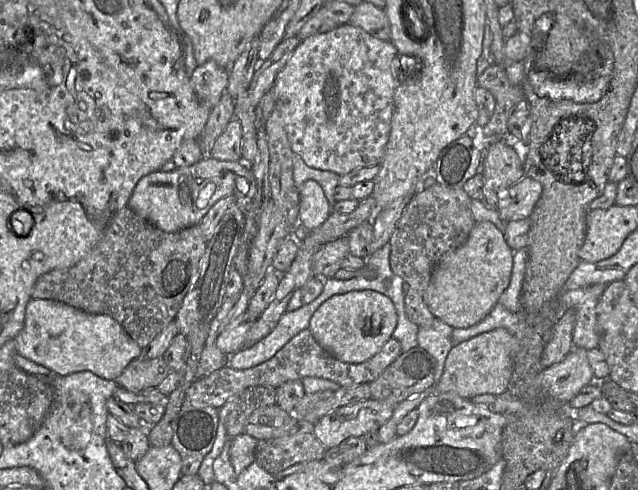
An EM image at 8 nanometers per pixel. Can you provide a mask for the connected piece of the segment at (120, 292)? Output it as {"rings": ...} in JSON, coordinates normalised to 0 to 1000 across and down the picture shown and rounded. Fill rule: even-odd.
{"rings":[[[194,422],[177,439],[158,488],[125,533],[111,545],[85,549],[64,561],[49,606],[89,612],[133,637],[171,643],[224,712],[274,651],[288,606],[309,571],[313,529],[323,504],[324,494],[310,459],[260,476],[202,422]]]}

